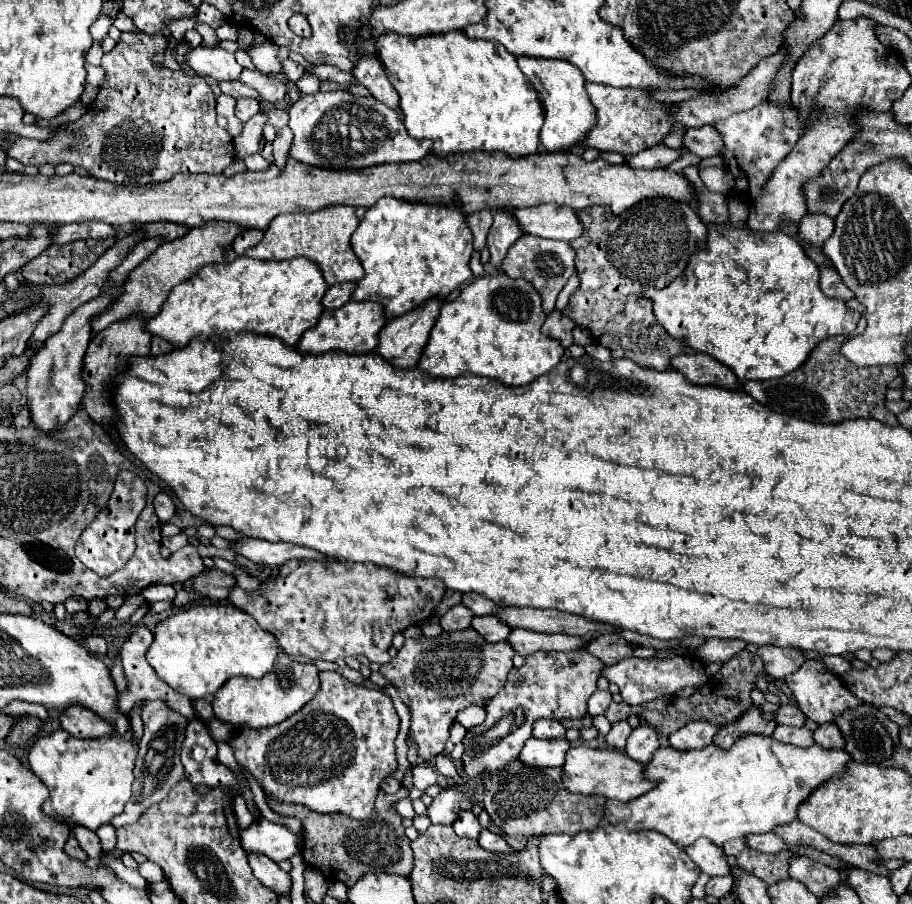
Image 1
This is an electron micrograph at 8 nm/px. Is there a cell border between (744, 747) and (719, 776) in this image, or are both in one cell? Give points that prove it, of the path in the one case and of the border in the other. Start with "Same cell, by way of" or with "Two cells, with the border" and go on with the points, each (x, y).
Same cell, by way of (733, 760)

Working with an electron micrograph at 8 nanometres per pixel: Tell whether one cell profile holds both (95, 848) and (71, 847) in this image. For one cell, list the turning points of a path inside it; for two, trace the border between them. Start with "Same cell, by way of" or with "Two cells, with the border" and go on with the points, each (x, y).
Two cells, with the border (70, 835), (75, 836), (75, 838), (79, 841), (81, 848), (89, 855), (89, 858)

